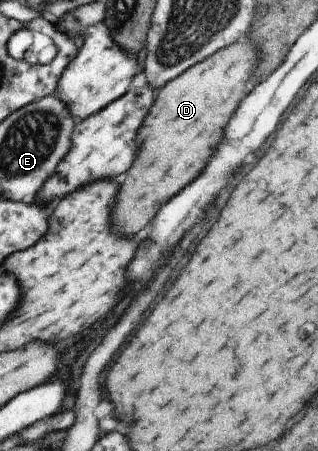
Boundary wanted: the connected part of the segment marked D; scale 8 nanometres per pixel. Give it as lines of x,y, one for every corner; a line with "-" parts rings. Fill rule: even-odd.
243,38
240,43
222,49
222,53
190,67
159,90
150,117
146,117
146,125
142,125
142,133
138,133
138,157
120,187
120,207
116,203
112,209
114,233
118,237
134,237
146,229
158,209
200,175
226,126
254,87
252,79
259,74
258,63
260,47
249,38

